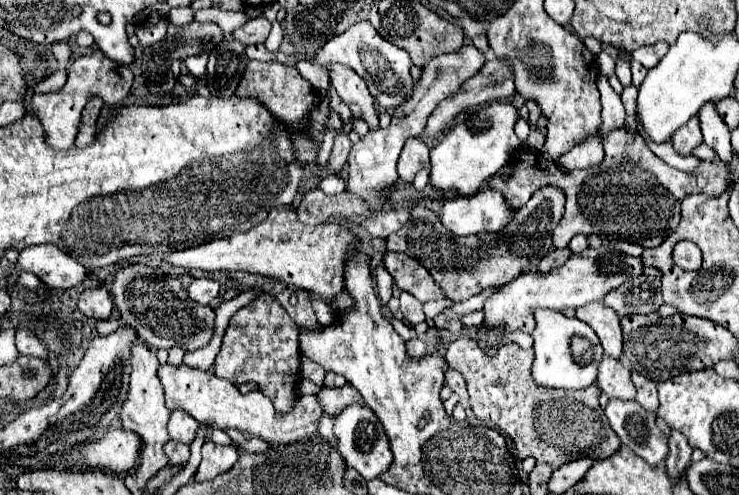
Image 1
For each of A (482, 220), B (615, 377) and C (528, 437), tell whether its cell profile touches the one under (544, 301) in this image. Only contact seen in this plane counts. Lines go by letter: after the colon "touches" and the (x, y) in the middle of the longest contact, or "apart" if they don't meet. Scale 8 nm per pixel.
A: apart
B: apart
C: touches (476, 342)

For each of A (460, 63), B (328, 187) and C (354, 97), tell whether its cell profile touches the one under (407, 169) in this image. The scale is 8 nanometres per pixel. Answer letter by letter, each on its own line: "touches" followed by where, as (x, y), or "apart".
A: touches (400, 152)
B: apart
C: apart

